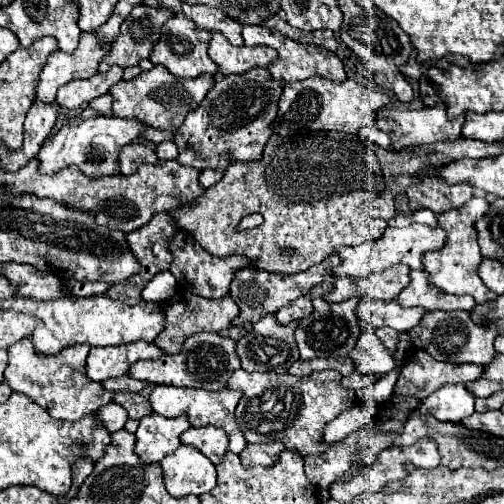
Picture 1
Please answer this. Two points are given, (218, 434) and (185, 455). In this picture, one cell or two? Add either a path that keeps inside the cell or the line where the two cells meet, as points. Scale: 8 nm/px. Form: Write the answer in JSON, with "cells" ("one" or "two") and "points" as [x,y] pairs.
{"cells":"two","points":[[181,444],[194,446],[196,449],[198,449],[199,452],[202,452],[216,466]]}

